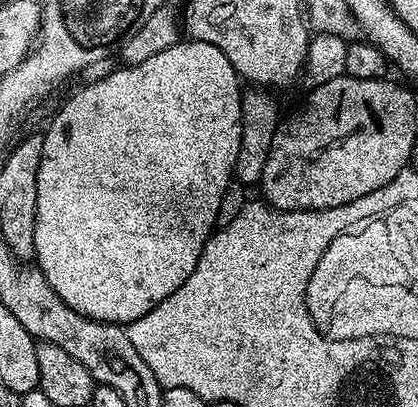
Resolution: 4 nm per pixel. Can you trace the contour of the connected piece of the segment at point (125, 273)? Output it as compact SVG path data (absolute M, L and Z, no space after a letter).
M181 40L177 45L157 52L149 60L136 66L123 66L97 83L84 85L59 110L59 115L51 122L51 127L43 134L41 168L37 168L37 232L35 233L34 261L39 271L49 280L49 288L86 318L98 322L130 324L141 320L145 312L157 308L161 300L173 296L185 280L197 268L197 260L217 226L217 212L221 208L221 196L231 186L235 178L237 152L241 148L241 79L235 73L233 64L213 44Z

